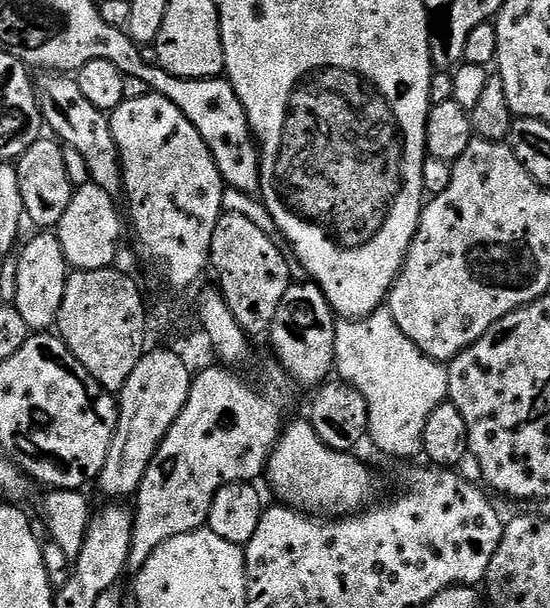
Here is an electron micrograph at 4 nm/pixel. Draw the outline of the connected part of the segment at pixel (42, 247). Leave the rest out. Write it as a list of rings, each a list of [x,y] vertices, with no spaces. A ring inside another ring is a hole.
[[[41,231],[29,242],[20,246],[18,265],[18,295],[16,307],[27,322],[30,331],[49,331],[57,324],[59,307],[63,303],[63,291],[71,272],[71,266],[63,255],[56,232]]]

